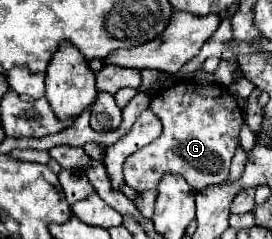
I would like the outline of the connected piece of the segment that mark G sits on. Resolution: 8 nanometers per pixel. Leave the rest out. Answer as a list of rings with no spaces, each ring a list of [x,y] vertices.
[[[178,81],[176,85],[170,85],[162,89],[162,93],[154,95],[148,109],[160,119],[162,135],[154,143],[148,143],[140,151],[126,157],[126,185],[142,193],[146,189],[156,189],[164,173],[174,173],[182,175],[192,191],[200,191],[228,179],[230,161],[238,149],[244,115],[238,101],[226,87]]]

